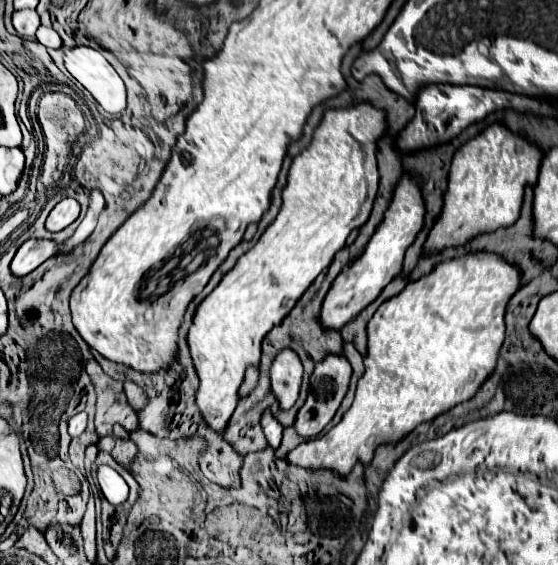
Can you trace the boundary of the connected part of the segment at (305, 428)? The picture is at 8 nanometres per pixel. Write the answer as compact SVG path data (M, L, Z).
M328 354L328 358L322 358L320 362L316 362L314 372L310 376L310 390L308 390L308 398L302 404L302 408L296 414L296 432L304 438L316 438L322 428L334 418L336 410L340 408L340 402L344 400L346 392L348 392L348 382L352 376L352 366L350 362L344 358L344 354Z

